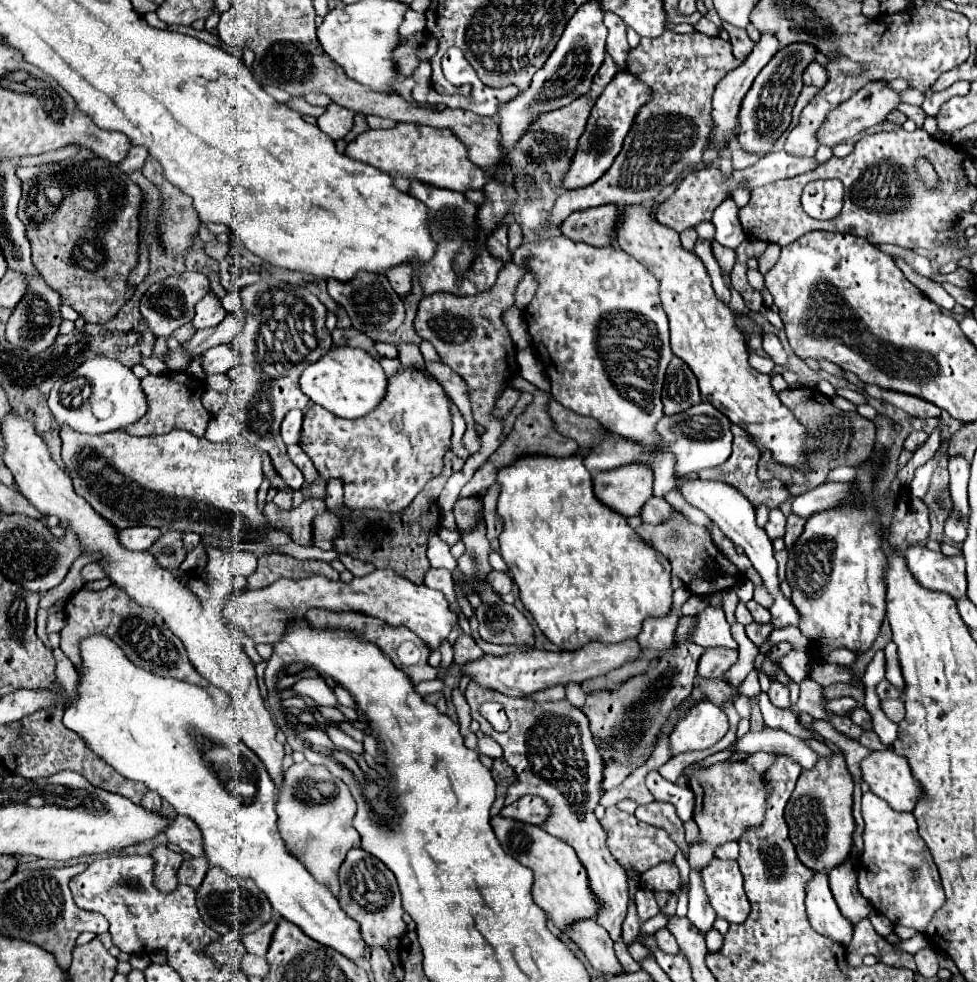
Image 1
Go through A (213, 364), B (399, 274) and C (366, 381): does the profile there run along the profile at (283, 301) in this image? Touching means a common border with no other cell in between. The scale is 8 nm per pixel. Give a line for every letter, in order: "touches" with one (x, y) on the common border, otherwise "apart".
A: touches (237, 356)
B: apart
C: touches (302, 372)

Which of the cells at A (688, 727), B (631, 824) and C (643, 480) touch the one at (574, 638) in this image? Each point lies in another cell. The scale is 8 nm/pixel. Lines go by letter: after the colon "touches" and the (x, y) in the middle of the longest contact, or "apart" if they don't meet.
A: apart
B: apart
C: touches (602, 502)

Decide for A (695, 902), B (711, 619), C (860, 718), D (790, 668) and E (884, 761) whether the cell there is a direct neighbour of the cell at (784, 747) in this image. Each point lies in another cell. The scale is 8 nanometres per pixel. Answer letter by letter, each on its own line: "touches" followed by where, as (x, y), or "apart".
A: apart
B: apart
C: apart
D: apart
E: apart

